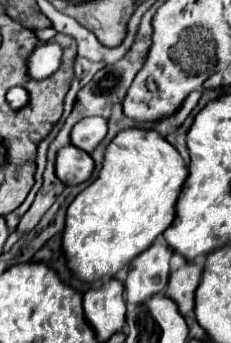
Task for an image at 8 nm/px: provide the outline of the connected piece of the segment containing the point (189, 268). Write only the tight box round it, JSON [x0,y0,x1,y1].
[166,261,202,315]

